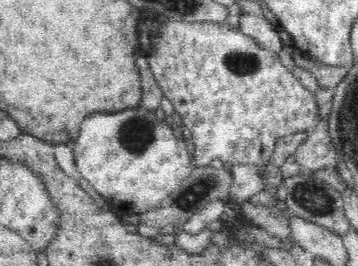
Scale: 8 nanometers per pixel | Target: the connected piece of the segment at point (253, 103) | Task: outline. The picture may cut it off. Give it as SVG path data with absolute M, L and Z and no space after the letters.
M141 16L141 18L145 18L145 20L137 22L137 40L139 40L141 52L143 52L143 56L145 56L147 62L149 62L149 68L151 68L155 80L157 80L163 97L167 98L167 100L173 104L176 121L184 124L185 128L191 131L192 139L190 144L194 149L195 160L193 161L193 164L195 164L196 167L203 167L203 164L209 164L214 158L222 160L226 164L226 167L228 167L229 164L235 163L261 167L269 163L270 158L273 156L277 141L282 136L293 132L301 132L301 130L310 130L313 125L317 123L318 116L314 93L311 93L301 85L299 79L281 63L279 55L275 55L273 52L266 51L259 47L259 45L250 39L249 36L235 30L228 21L219 24L207 21L202 23L169 19L167 19L166 22L161 22L156 18L151 20L147 20L147 17L145 16Z

